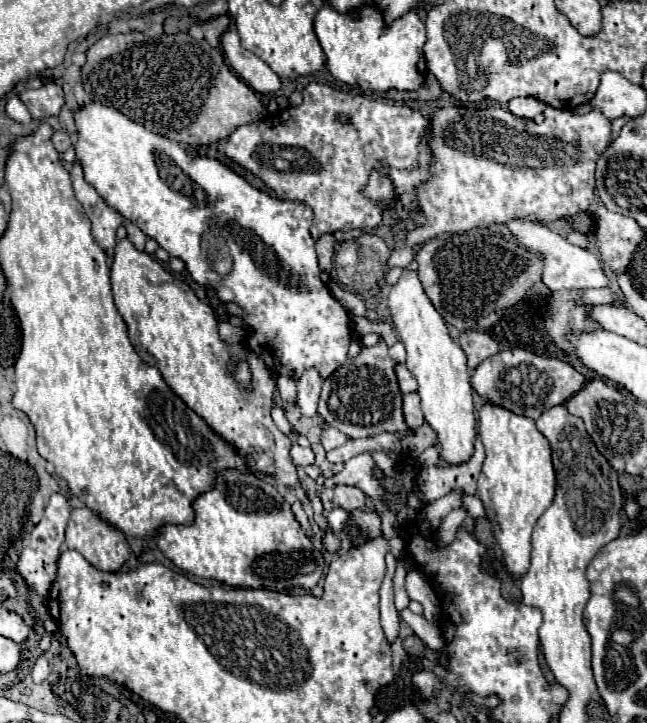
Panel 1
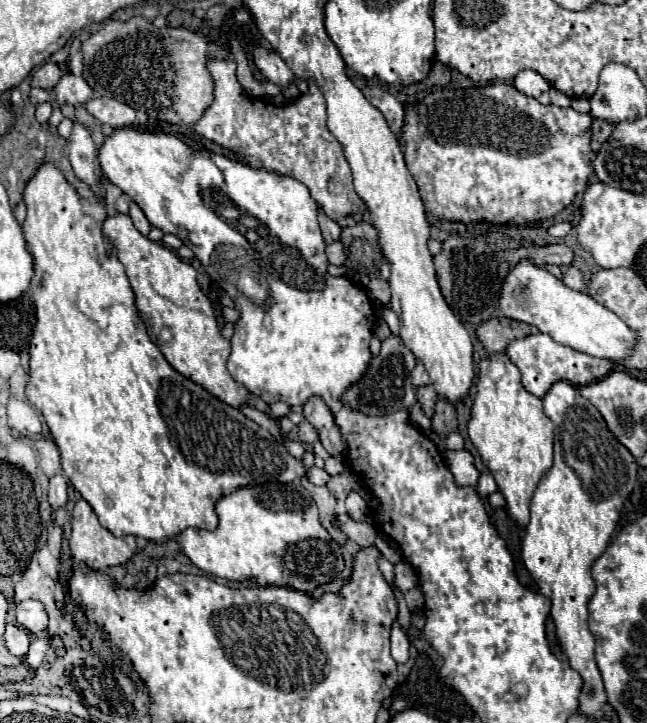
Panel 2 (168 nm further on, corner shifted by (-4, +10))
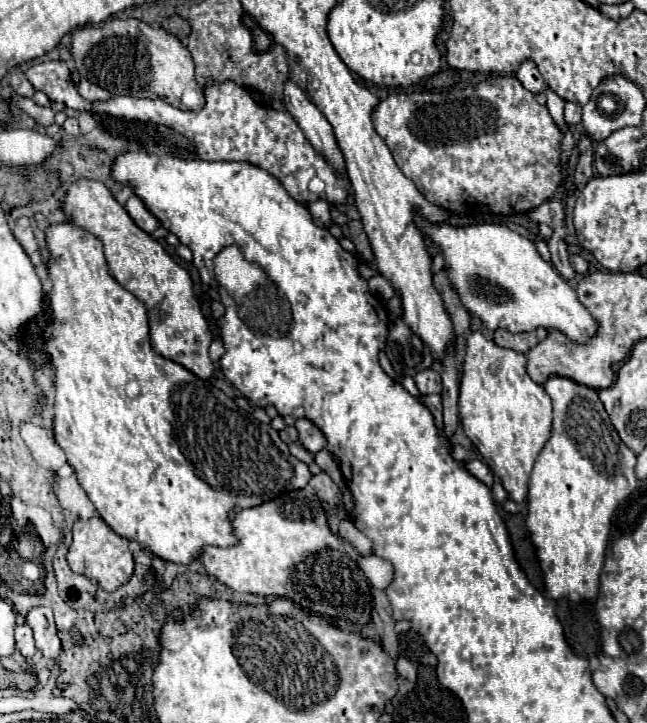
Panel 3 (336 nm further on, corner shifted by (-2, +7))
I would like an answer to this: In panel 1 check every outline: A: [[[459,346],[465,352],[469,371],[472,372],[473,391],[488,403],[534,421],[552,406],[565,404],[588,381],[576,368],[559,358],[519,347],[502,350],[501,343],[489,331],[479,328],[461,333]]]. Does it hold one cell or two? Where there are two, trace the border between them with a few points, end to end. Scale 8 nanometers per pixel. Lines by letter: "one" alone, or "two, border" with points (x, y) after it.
A: two, border (501, 350), (484, 359), (471, 371)

